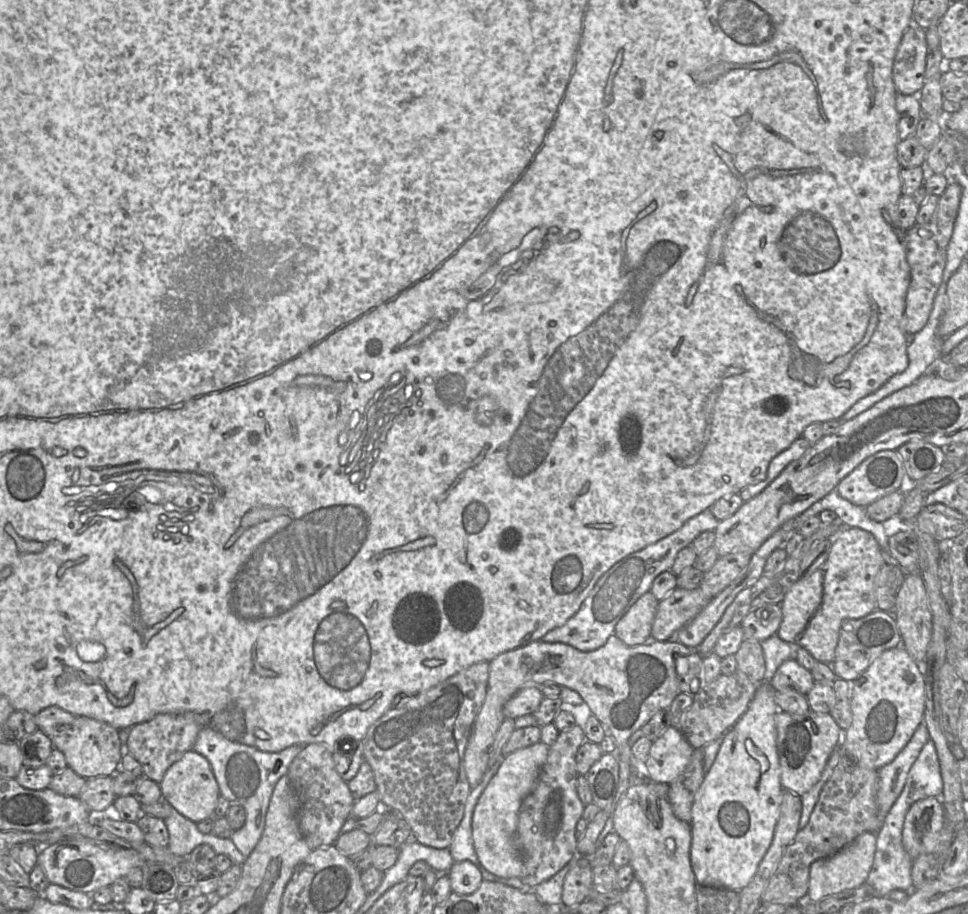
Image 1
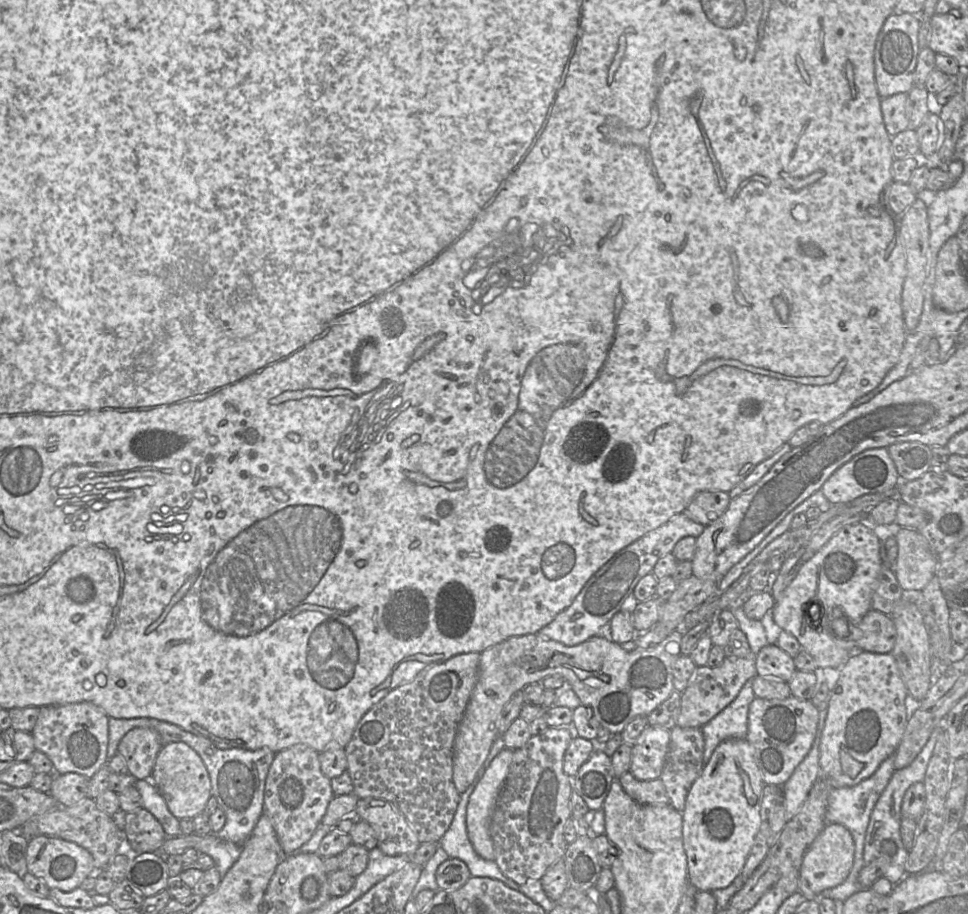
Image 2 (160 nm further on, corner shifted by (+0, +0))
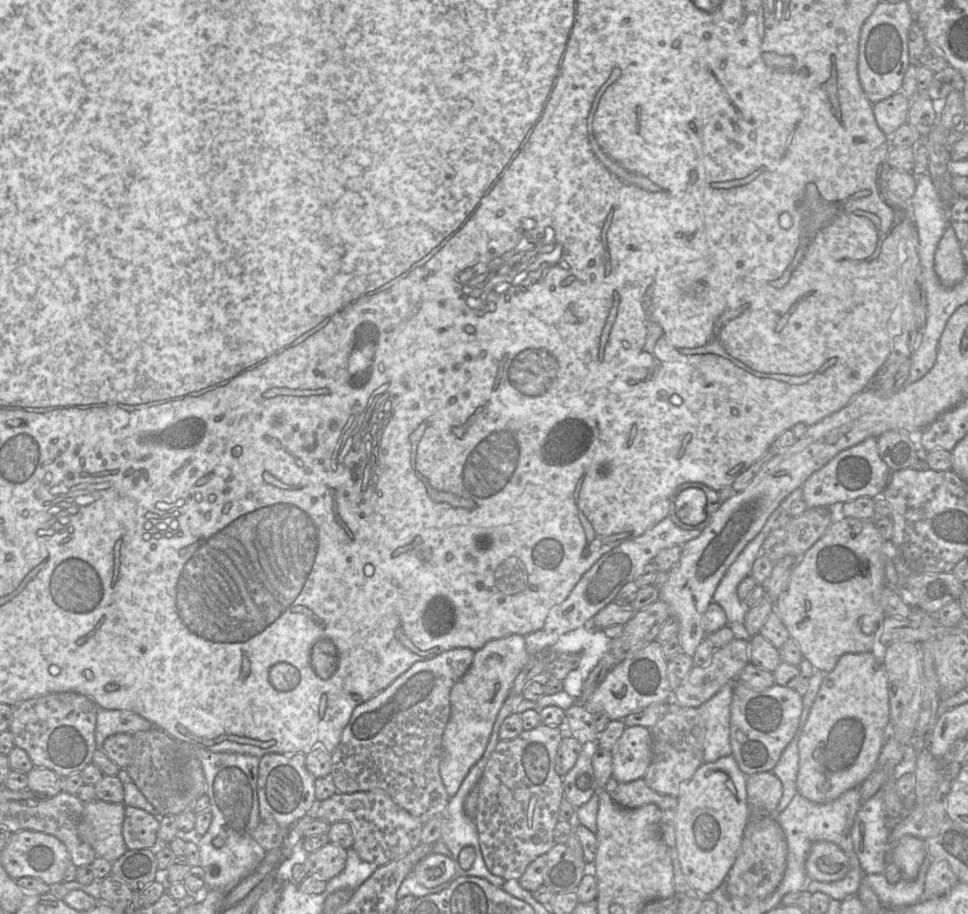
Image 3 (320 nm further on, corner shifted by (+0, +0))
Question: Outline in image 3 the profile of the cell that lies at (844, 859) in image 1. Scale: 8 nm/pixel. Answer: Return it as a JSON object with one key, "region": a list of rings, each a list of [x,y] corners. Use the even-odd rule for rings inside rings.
{"region":[[[828,841],[813,843],[805,863],[810,880],[833,882],[843,879],[850,869],[847,854],[836,844]]]}

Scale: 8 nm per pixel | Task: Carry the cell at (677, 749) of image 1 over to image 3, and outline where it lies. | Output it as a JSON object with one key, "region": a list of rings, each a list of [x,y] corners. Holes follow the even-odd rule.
{"region":[[[643,726],[626,727],[611,749],[612,778],[631,782],[644,777],[651,762],[651,732]]]}

